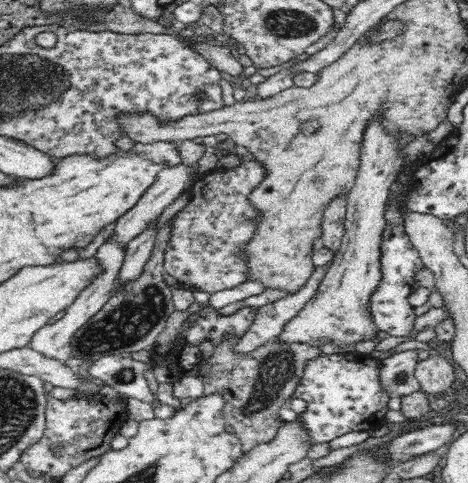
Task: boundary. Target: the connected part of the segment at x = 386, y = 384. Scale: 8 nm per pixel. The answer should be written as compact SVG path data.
M416 350L392 353L381 360L378 378L389 398L403 397L421 390L415 375L418 361Z

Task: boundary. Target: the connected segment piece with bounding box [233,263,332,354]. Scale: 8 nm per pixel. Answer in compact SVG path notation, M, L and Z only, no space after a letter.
M332 266L316 268L315 272L305 282L305 285L295 293L277 301L258 307L256 316L252 320L252 326L241 337L240 342L233 346L236 354L248 354L254 348L275 340L286 327L286 323L298 314L299 310L316 293L322 279L326 277L328 268Z

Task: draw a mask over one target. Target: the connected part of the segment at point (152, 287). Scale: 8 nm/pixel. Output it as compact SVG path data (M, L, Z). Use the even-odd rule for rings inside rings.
M172 220L160 228L155 238L151 258L142 274L134 281L124 282L122 288L112 295L90 320L71 339L71 353L74 358L83 358L87 365L108 355L138 352L155 344L159 334L165 329L168 316L176 310L169 285L162 278L164 252L172 236Z

